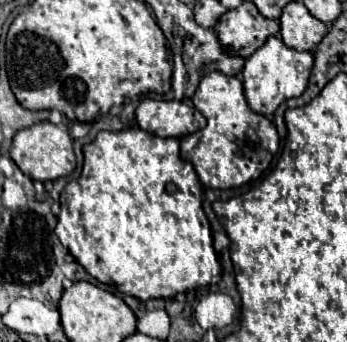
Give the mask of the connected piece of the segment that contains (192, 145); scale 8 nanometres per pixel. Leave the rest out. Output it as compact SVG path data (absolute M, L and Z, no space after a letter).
M222 72L204 76L192 98L192 104L206 116L208 124L198 132L180 138L180 150L184 160L194 164L196 174L204 186L242 186L258 178L272 164L272 158L278 152L276 126L266 116L248 108L242 82L236 76L224 76Z

